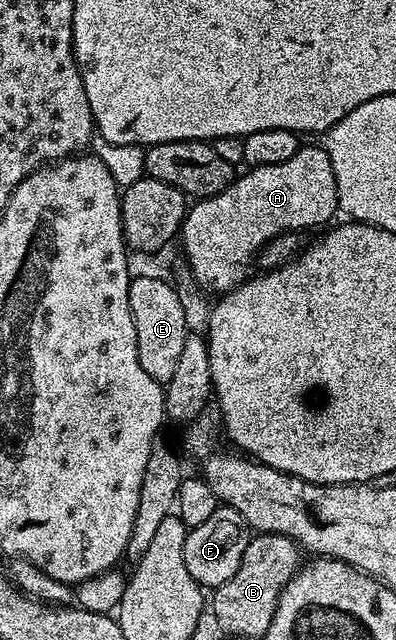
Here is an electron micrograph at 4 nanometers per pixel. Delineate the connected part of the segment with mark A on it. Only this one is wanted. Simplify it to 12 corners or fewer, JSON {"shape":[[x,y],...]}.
{"shape":[[326,146],[192,202],[181,251],[226,293],[273,237],[339,211]]}

